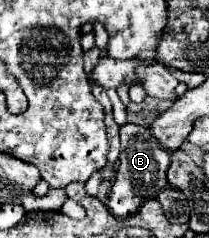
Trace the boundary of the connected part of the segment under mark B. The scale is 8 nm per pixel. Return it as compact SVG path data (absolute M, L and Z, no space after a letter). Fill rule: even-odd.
M126 124L120 128L120 142L122 148L114 174L112 194L108 196L108 208L116 218L128 218L142 206L144 200L156 198L158 192L168 184L166 172L170 166L170 154L158 146L156 138L152 138L148 128L136 124Z

